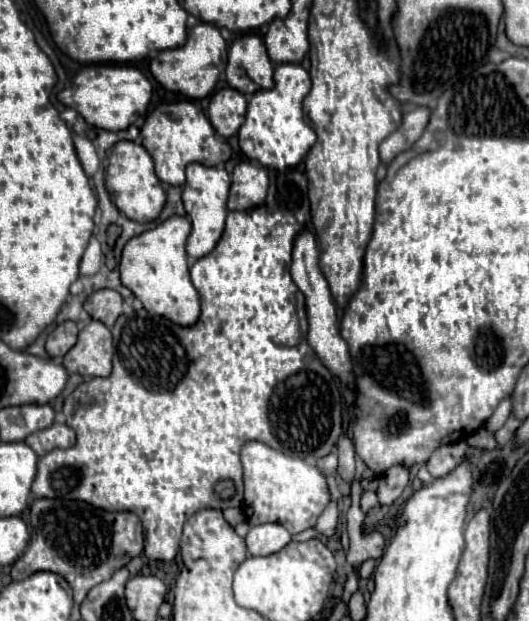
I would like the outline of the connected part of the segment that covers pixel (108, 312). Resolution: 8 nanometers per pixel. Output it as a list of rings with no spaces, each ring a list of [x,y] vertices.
[[[98,289],[94,291],[86,303],[84,309],[88,311],[88,315],[96,321],[102,321],[104,325],[112,327],[114,321],[118,319],[118,315],[122,313],[122,297],[118,291],[112,289]]]

